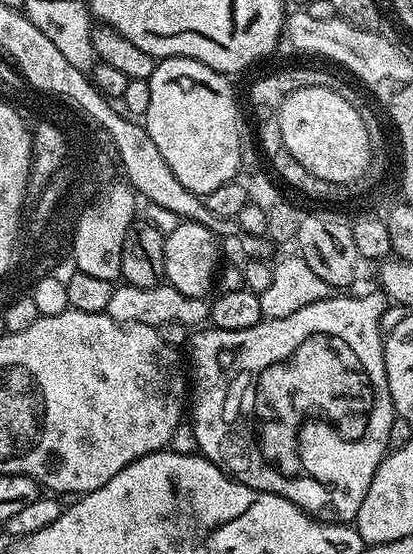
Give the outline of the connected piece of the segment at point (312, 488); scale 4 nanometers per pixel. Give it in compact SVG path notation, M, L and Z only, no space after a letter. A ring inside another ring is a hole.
M329 294L324 300L311 302L311 306L303 306L303 310L295 310L295 314L287 314L287 318L274 320L262 319L251 330L219 330L212 326L202 327L188 337L187 360L193 363L191 368L191 423L195 430L197 452L212 462L222 472L238 480L240 484L251 486L260 492L279 494L295 506L309 513L314 520L327 520L334 524L348 524L356 521L359 506L363 506L363 498L367 495L367 486L371 486L371 478L375 478L375 470L379 470L381 459L390 451L389 435L393 432L395 413L391 394L387 386L387 370L385 369L385 342L381 331L381 317L373 308L361 305L361 294Z

